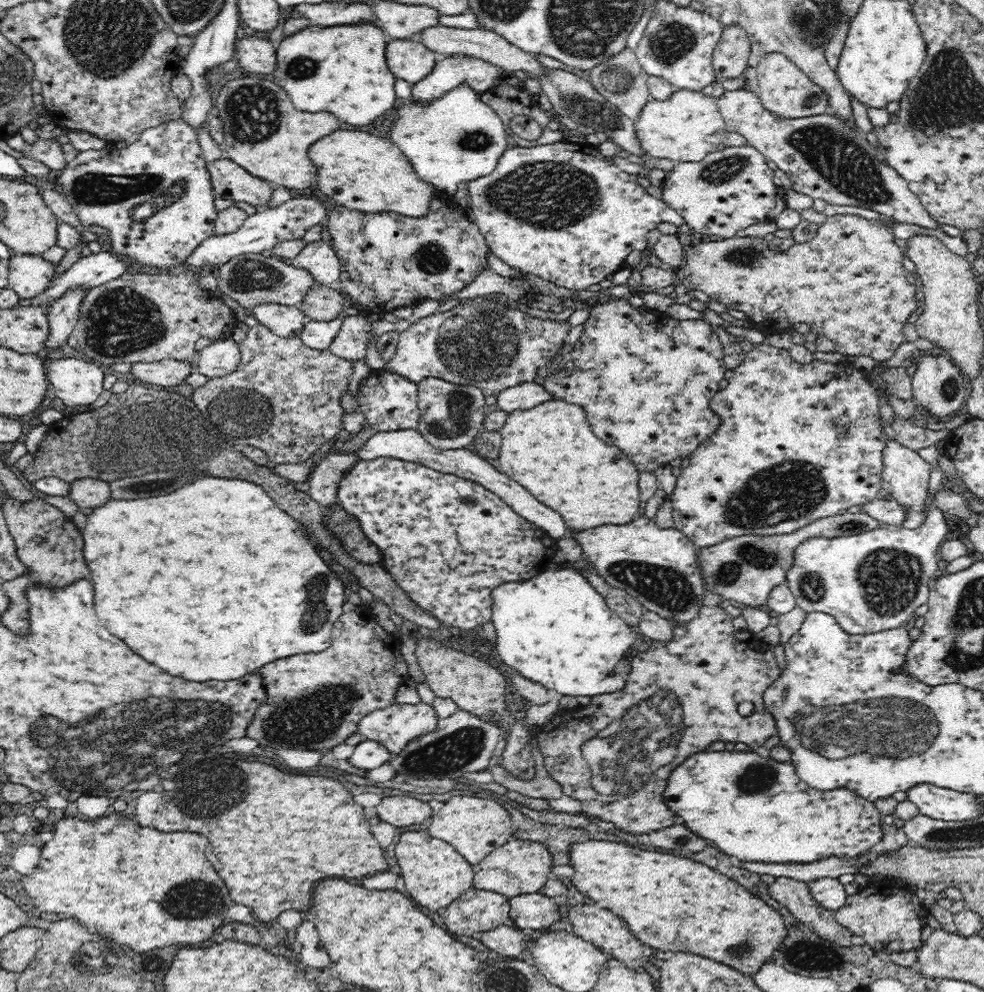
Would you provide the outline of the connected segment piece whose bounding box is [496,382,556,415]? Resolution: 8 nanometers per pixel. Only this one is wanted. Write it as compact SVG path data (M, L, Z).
M520 384L500 392L496 400L496 410L503 410L507 415L515 410L528 410L540 403L556 399L544 386L540 384Z

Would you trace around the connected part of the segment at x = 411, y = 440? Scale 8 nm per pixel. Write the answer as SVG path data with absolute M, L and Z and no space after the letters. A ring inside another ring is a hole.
M405 429L400 431L373 433L373 435L360 447L357 458L360 460L374 460L380 456L394 457L413 463L420 463L428 468L448 473L456 476L469 478L482 484L484 488L498 495L508 506L511 506L518 514L526 520L541 528L548 536L560 541L565 540L566 531L569 530L566 522L556 510L550 510L548 506L540 504L532 494L528 494L520 484L508 478L499 471L494 462L490 462L484 457L477 455L470 447L466 449L442 450L432 446L415 429Z

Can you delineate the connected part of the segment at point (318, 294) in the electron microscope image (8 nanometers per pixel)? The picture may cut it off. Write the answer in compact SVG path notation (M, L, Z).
M316 284L308 290L298 307L309 320L330 322L345 308L342 302L342 293L327 285Z

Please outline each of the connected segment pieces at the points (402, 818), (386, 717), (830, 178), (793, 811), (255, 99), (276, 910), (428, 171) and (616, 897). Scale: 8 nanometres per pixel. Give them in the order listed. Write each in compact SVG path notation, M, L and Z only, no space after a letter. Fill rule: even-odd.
M402 794L402 796L384 798L378 804L378 816L384 822L401 827L421 824L428 816L433 815L427 800L418 800Z
M426 703L418 704L394 704L385 709L375 710L370 714L366 714L358 726L356 732L360 733L365 739L376 741L386 747L392 755L398 754L410 740L424 736L434 732L438 717L432 705Z
M744 89L725 91L718 98L717 105L725 122L725 130L744 136L746 145L754 147L767 161L776 163L777 168L786 172L791 182L790 189L810 196L812 200L821 198L826 204L868 208L893 218L896 222L938 229L939 224L930 217L919 198L910 191L908 182L897 170L878 160L876 146L866 139L865 133L855 125L854 119L846 120L836 114L827 113L804 118L784 118L768 110L756 93Z
M702 751L688 757L680 766L676 766L669 774L670 780L662 792L662 801L666 803L666 807L672 810L676 816L682 818L682 822L686 826L690 826L688 830L692 830L694 834L700 834L700 838L716 842L718 848L728 854L728 856L736 856L744 862L776 862L776 863L812 863L828 858L828 856L849 856L854 858L860 853L871 850L883 838L880 824L882 816L876 809L875 804L866 799L862 799L860 795L856 795L854 791L846 788L837 788L831 791L818 790L813 786L808 786L806 782L802 782L796 776L796 767L791 763L785 763L776 760L772 756L761 756L754 751Z
M270 77L232 79L218 90L214 104L223 122L225 140L222 147L228 159L274 187L304 189L312 186L317 168L308 158L308 148L322 136L340 128L340 120L334 114L298 112L288 94Z
M248 762L248 794L240 798L236 792L220 790L220 800L242 802L232 808L218 808L216 826L204 834L212 844L206 854L208 860L216 864L214 868L220 872L226 888L232 892L232 900L250 906L260 922L272 923L284 910L308 910L308 896L318 880L330 876L360 878L388 868L384 850L370 834L370 822L366 820L362 806L354 802L350 792L344 790L338 780L322 776L294 776L262 762Z
M468 85L449 90L429 105L406 101L398 110L390 136L410 158L416 174L424 182L434 184L440 195L452 195L458 184L490 174L508 150L508 135L502 119Z
M608 840L576 842L569 857L574 868L572 884L624 918L632 934L652 948L700 954L752 976L786 936L779 911L748 894L734 880L694 860L644 852Z

